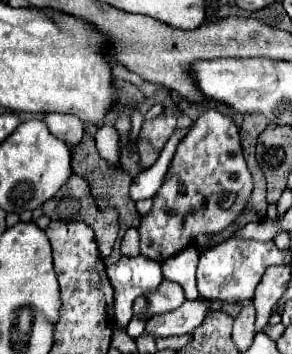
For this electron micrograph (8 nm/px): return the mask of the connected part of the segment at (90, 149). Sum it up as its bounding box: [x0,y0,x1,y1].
[72,131,140,265]

